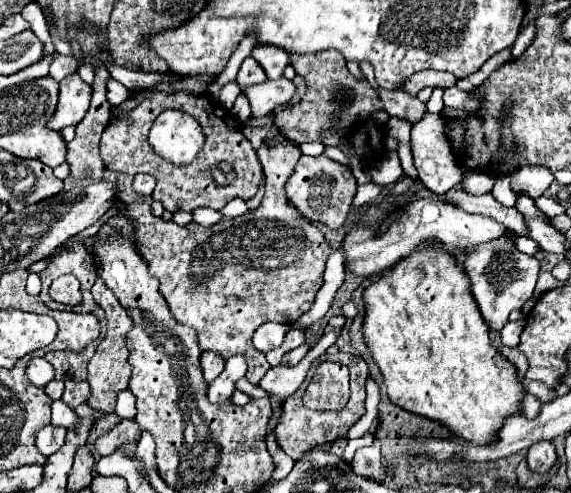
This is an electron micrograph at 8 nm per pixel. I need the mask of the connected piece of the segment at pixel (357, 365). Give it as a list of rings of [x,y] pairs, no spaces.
[[[337,352],[333,356],[325,354],[321,356],[319,360],[323,358],[335,358],[337,362],[341,364],[347,364],[350,374],[350,398],[343,410],[339,412],[315,412],[315,410],[309,410],[303,406],[303,392],[307,388],[307,382],[287,398],[287,404],[283,408],[283,416],[277,424],[277,442],[281,444],[281,448],[285,450],[285,453],[291,457],[294,461],[299,460],[301,456],[311,448],[319,446],[319,444],[325,444],[325,442],[333,442],[341,436],[347,436],[347,430],[361,418],[361,414],[365,412],[365,380],[369,378],[369,370],[367,370],[367,364],[361,356],[357,354],[343,354],[343,352]]]

